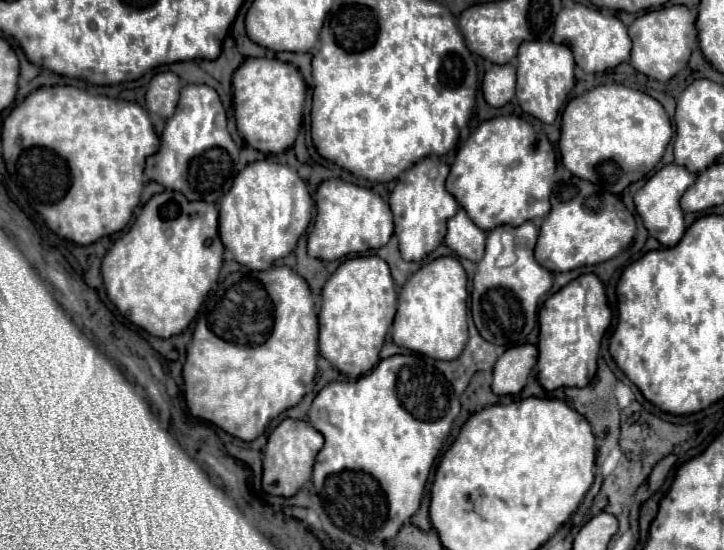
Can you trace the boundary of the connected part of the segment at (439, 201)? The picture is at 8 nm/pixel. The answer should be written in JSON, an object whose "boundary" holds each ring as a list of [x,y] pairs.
{"boundary":[[[423,158],[409,170],[399,176],[395,190],[391,192],[389,206],[395,218],[395,236],[399,240],[401,256],[405,260],[423,260],[429,252],[433,252],[445,236],[447,220],[457,212],[459,204],[453,194],[447,192],[445,180],[449,174],[449,166],[437,162],[433,158]]]}

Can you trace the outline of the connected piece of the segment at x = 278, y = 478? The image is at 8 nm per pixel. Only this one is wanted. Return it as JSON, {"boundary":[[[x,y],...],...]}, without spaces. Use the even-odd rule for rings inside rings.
{"boundary":[[[285,418],[271,434],[263,458],[263,490],[275,496],[293,496],[309,478],[315,456],[323,446],[323,436],[305,420]]]}

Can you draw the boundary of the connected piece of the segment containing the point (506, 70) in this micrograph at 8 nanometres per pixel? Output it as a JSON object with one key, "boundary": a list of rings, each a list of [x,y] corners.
{"boundary":[[[495,64],[491,70],[485,72],[481,88],[487,104],[495,108],[505,106],[515,96],[515,66]]]}

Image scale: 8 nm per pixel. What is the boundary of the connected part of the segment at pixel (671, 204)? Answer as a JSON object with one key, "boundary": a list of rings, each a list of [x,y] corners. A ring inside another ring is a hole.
{"boundary":[[[667,164],[659,172],[655,172],[643,188],[635,194],[635,206],[639,216],[643,218],[645,228],[653,238],[657,238],[663,246],[675,246],[681,236],[685,234],[685,222],[683,222],[683,208],[679,204],[683,192],[695,182],[695,174],[691,174],[685,166],[679,164]]]}

